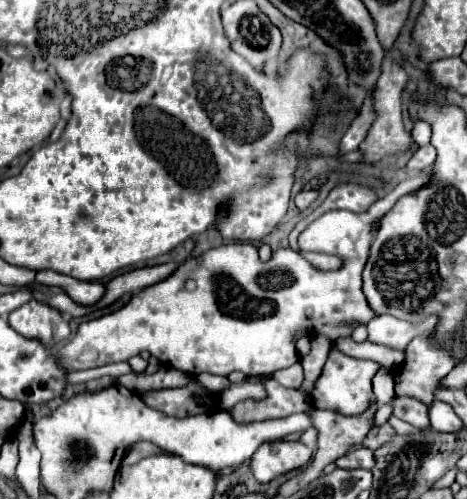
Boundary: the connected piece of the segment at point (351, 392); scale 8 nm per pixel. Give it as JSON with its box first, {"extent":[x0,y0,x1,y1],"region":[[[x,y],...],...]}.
{"extent":[310,350,382,416],"region":[[[332,350],[324,368],[322,368],[322,374],[318,376],[318,380],[314,382],[314,388],[310,392],[312,404],[320,410],[332,410],[332,412],[338,412],[338,414],[344,414],[344,416],[364,414],[364,410],[368,410],[368,406],[374,398],[372,378],[380,368],[382,366],[378,362],[350,358],[350,356],[340,354],[338,350]]]}

